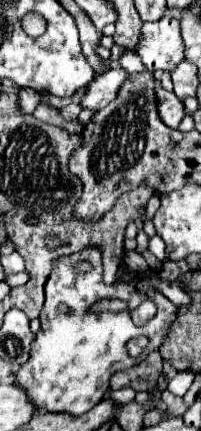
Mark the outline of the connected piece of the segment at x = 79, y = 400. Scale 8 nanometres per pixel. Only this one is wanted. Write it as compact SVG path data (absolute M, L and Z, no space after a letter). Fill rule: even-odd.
M96 245L54 261L44 291L46 291L46 303L40 313L42 327L32 345L32 359L18 369L16 381L20 387L28 391L28 397L32 399L32 403L36 403L38 409L68 411L72 415L80 415L92 409L110 389L110 377L116 371L130 369L140 361L144 361L148 353L156 351L166 341L164 337L168 335L172 321L176 321L176 311L178 311L178 307L170 303L170 299L166 299L152 285L142 285L142 281L114 281L110 285L104 283L102 253ZM84 259L94 265L94 271L82 275L74 269L74 263ZM96 297L122 299L128 303L128 311L136 309L142 301L150 299L158 307L158 313L144 327L136 327L128 311L122 313L104 311L98 315L90 313L90 305L96 301ZM60 303L66 303L70 313L60 313L58 311ZM138 335L150 337L148 349L140 357L130 357L126 343Z

